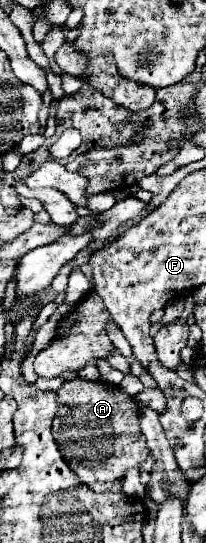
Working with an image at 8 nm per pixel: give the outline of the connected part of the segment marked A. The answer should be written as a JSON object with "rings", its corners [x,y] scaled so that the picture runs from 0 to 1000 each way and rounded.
{"rings":[[[311,702],[272,720],[282,761],[252,779],[272,820],[330,860],[447,904],[524,904],[592,882],[621,864],[680,864],[689,849],[728,838],[680,790],[660,738],[583,713],[505,702]]]}

